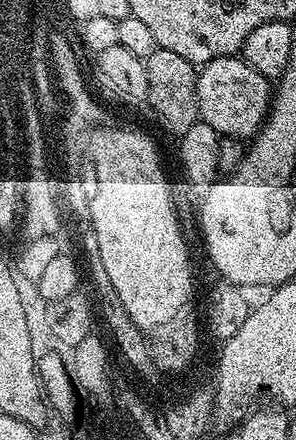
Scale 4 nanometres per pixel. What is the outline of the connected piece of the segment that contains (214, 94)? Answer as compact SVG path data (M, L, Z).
M239 55L210 59L198 68L197 105L199 118L212 126L219 137L250 140L258 135L273 98L272 84L257 69L249 66Z

